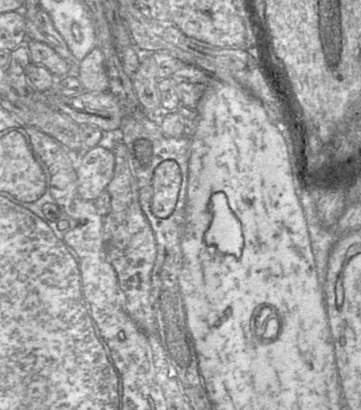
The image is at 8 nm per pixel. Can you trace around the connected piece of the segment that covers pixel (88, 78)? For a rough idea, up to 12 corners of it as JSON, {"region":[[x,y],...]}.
{"region":[[99,47],[79,62],[85,91],[106,92],[109,79]]}

